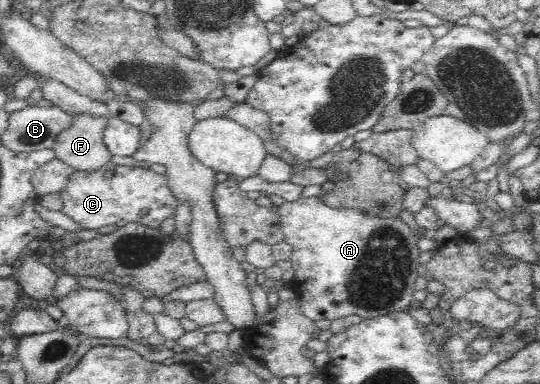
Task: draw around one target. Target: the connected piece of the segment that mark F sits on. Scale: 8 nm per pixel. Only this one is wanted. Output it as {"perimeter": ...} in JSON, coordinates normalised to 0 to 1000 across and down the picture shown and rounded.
{"perimeter":[[[131,297],[131,328],[107,349],[98,396],[141,445],[167,448],[202,424],[204,396],[191,370],[202,302]]]}

